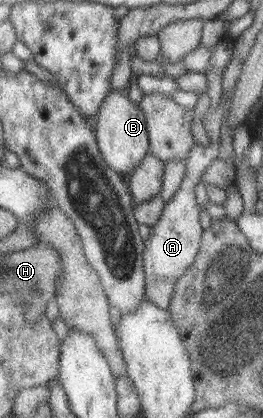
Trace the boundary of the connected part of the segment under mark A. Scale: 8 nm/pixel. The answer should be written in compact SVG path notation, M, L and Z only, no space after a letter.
M231 57L230 62L224 70L221 71L221 99L219 107L202 117L202 126L208 135L209 144L206 146L194 145L189 149L186 157L184 178L180 181L178 189L172 194L172 197L166 203L155 221L154 225L149 228L147 239L143 242L142 252L142 273L144 273L144 295L147 300L153 303L155 307L166 311L174 290L174 282L186 271L186 268L194 261L197 254L200 239L203 233L202 226L198 222L200 208L194 198L194 186L201 182L206 168L217 159L218 143L220 143L219 127L221 117L224 113L224 98L230 98L230 94L235 87L235 82L242 70L241 59Z

